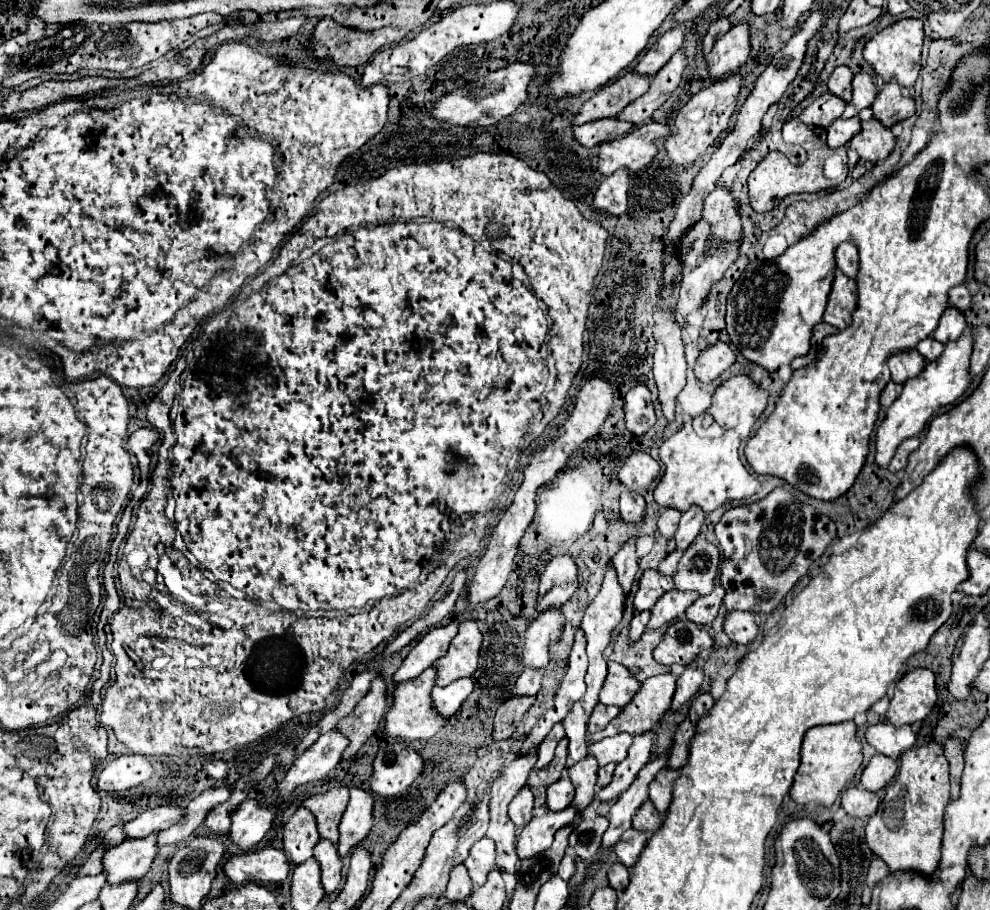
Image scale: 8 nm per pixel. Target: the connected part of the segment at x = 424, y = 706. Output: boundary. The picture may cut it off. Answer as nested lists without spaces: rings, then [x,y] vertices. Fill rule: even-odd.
[[[430,666],[418,678],[398,684],[398,688],[394,690],[394,704],[386,712],[386,722],[384,722],[386,736],[392,736],[392,738],[398,738],[404,742],[416,742],[416,740],[432,738],[438,730],[442,730],[446,726],[448,718],[440,716],[440,712],[436,712],[436,708],[432,704],[432,688],[436,684],[436,676],[438,676],[438,668]]]

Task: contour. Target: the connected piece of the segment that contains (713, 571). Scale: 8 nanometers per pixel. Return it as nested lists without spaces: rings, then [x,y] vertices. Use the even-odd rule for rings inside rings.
[[[698,536],[684,556],[678,562],[678,570],[674,574],[674,582],[678,590],[694,590],[700,596],[706,596],[714,588],[714,578],[718,574],[720,552],[714,544],[710,544],[704,536]]]

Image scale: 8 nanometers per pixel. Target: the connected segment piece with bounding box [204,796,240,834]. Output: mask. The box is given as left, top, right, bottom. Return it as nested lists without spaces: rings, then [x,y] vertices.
[[[234,796],[230,800],[226,800],[224,804],[218,804],[210,814],[208,814],[208,820],[204,822],[204,826],[208,826],[210,830],[214,832],[222,832],[226,834],[230,830],[230,824],[232,824],[232,812],[236,810],[240,802],[234,802]]]

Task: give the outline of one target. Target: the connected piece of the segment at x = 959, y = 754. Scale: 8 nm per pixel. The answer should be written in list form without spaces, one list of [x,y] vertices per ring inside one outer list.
[[[948,740],[944,746],[944,756],[950,762],[950,792],[952,800],[960,798],[960,776],[964,770],[964,750],[958,740]]]

